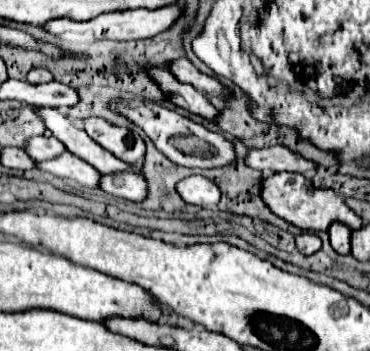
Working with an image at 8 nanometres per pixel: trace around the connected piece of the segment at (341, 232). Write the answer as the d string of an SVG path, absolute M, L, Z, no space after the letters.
M333 222L327 232L329 232L331 246L333 246L335 252L339 252L339 254L349 254L351 252L351 242L349 242L351 228L349 226L345 226L341 222Z

